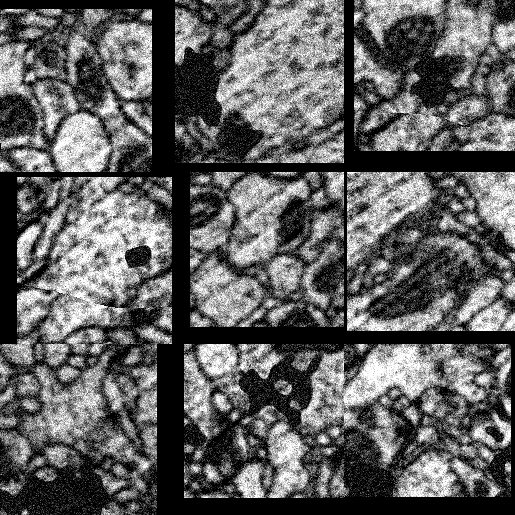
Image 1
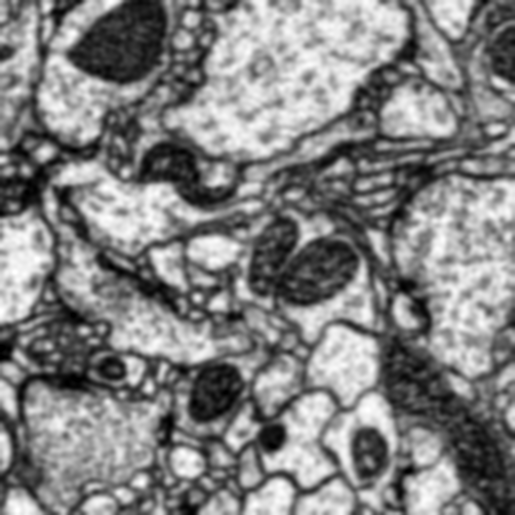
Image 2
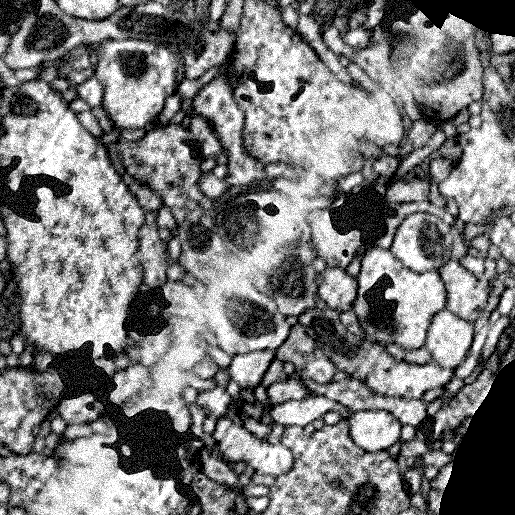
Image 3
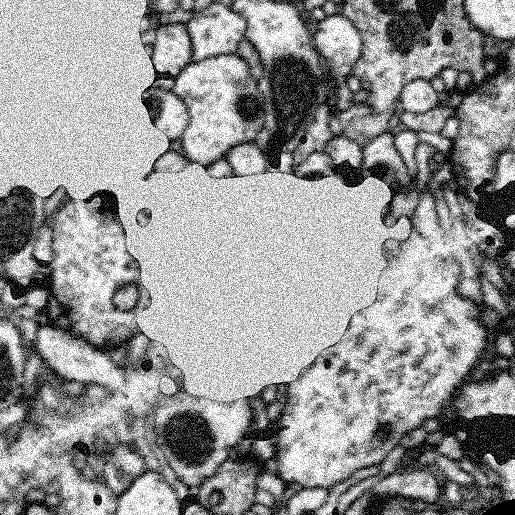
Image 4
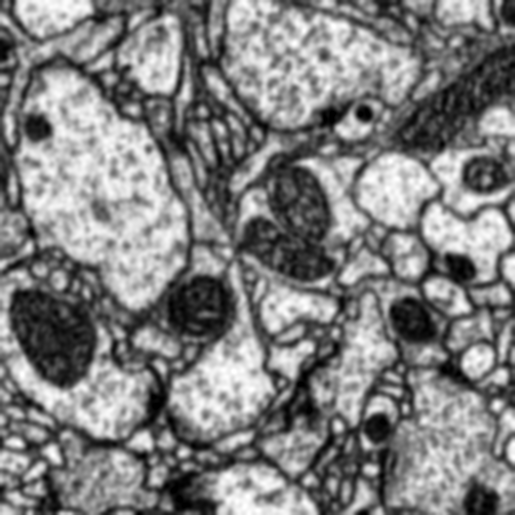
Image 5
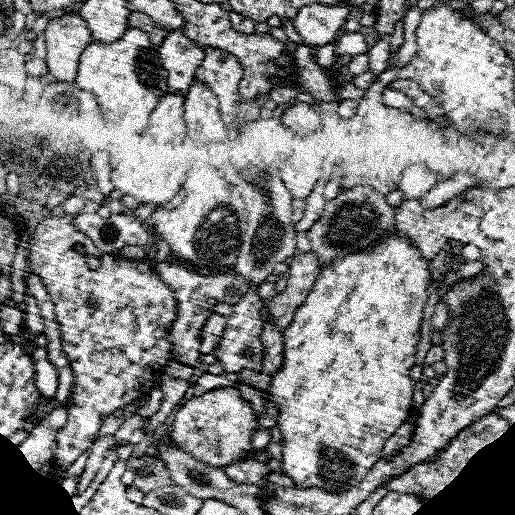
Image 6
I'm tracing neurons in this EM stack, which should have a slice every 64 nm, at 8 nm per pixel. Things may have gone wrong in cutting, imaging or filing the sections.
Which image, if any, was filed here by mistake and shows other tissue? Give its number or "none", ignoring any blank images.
none

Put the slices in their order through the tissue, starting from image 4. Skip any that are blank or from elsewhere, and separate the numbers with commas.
4, 3, 1, 6, 5, 2

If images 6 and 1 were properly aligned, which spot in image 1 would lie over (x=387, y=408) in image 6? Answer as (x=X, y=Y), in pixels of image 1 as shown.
(x=309, y=116)

